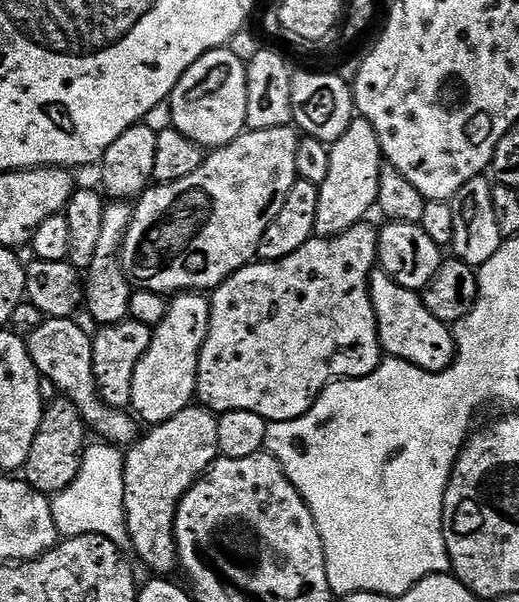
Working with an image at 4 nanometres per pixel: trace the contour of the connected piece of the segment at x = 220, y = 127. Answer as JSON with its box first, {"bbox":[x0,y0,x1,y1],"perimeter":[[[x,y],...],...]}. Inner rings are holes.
{"bbox":[168,48,248,151],"perimeter":[[[232,48],[206,52],[178,80],[168,99],[172,113],[171,129],[182,132],[194,144],[209,151],[229,146],[246,130],[248,67]]]}

